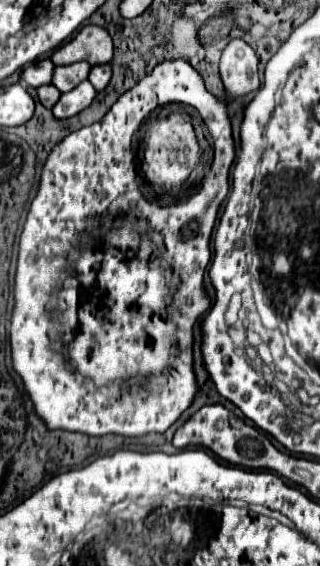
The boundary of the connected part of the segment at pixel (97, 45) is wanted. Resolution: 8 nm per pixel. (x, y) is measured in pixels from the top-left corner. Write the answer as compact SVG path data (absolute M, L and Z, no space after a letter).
M88 24L70 42L54 50L50 58L56 66L74 64L80 60L86 60L90 66L98 66L108 64L112 60L112 54L114 46L110 34L100 26Z

